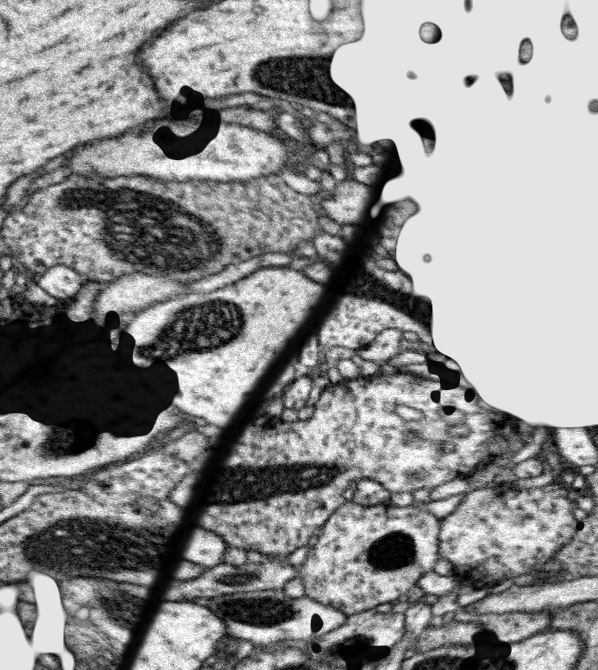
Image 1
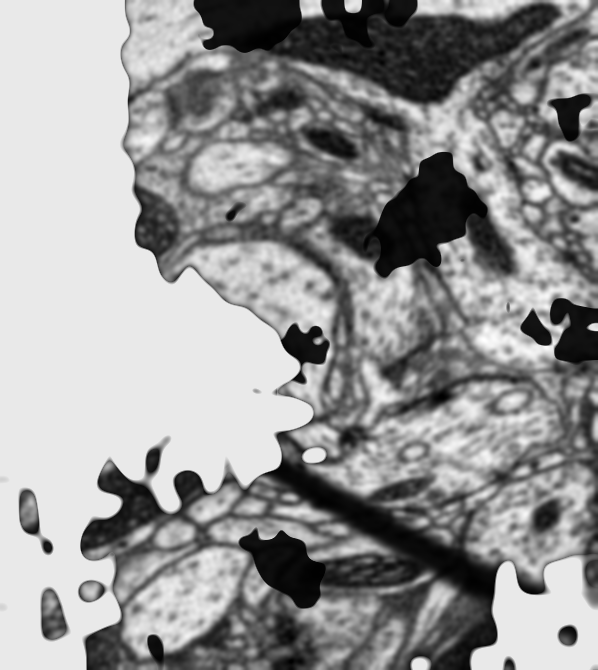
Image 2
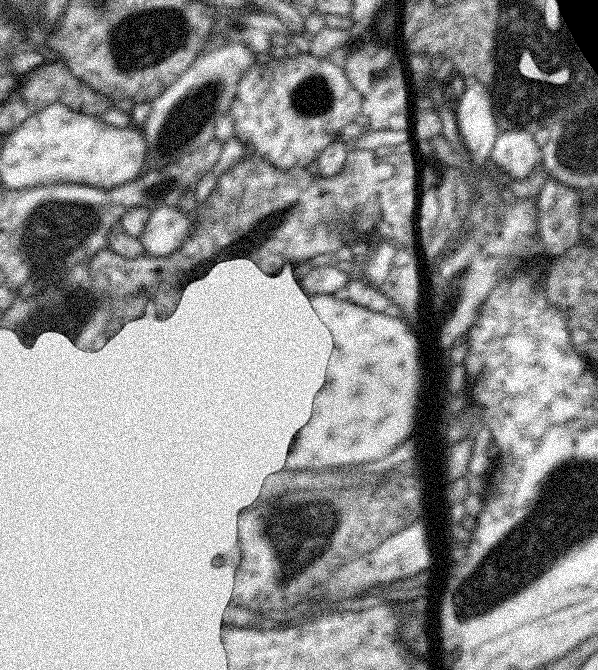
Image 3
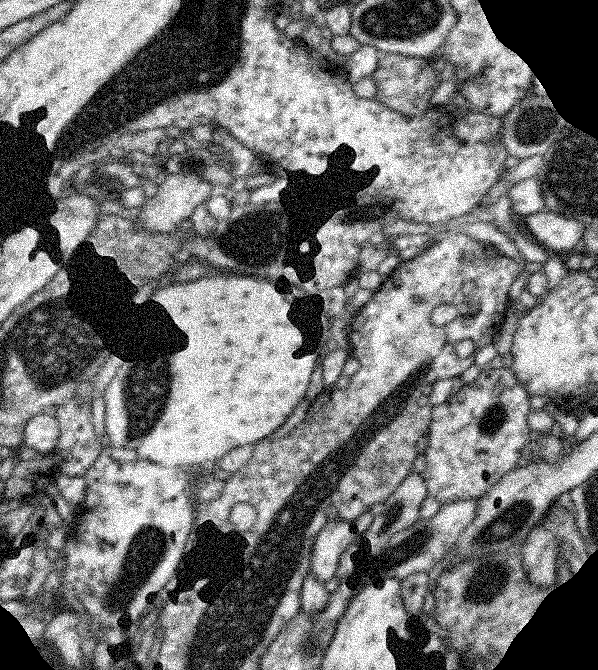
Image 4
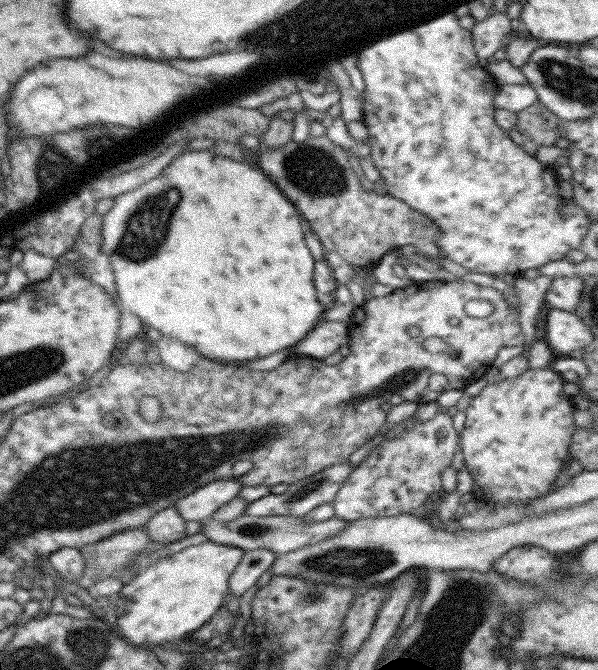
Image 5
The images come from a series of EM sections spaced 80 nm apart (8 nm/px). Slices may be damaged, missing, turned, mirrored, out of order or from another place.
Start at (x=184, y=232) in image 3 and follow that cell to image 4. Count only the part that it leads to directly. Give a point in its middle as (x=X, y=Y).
(x=333, y=540)

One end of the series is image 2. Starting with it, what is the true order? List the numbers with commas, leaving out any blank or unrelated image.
2, 5, 4, 1, 3

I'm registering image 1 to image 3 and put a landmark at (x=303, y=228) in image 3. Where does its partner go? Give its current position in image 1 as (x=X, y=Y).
(x=315, y=448)

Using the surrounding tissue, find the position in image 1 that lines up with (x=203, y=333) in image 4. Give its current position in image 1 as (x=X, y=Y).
(x=279, y=324)

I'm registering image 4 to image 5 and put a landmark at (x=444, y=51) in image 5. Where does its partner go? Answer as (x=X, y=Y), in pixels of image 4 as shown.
(x=288, y=71)

